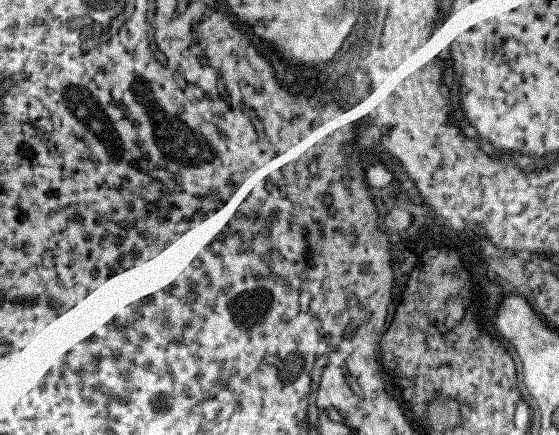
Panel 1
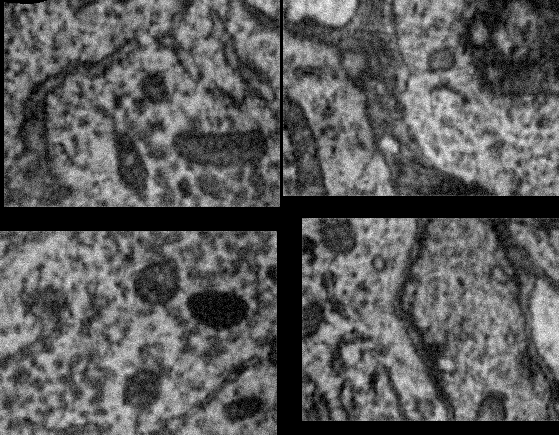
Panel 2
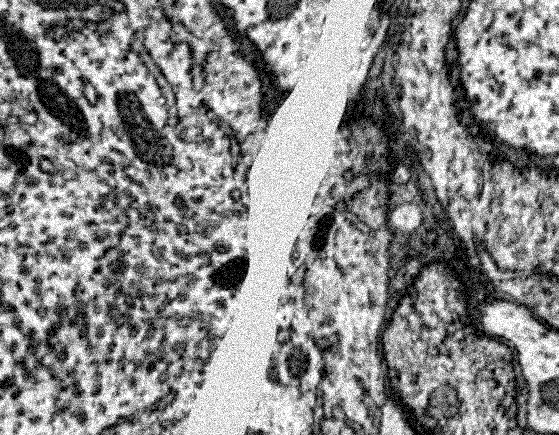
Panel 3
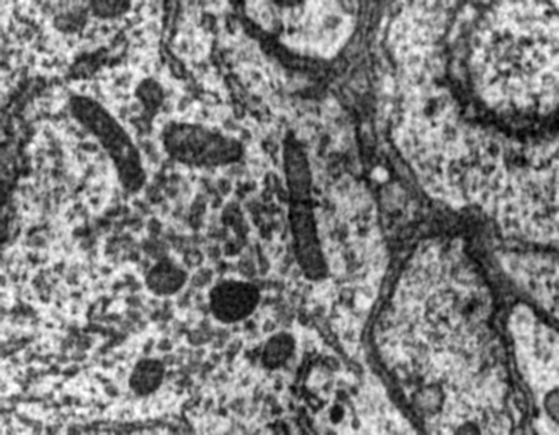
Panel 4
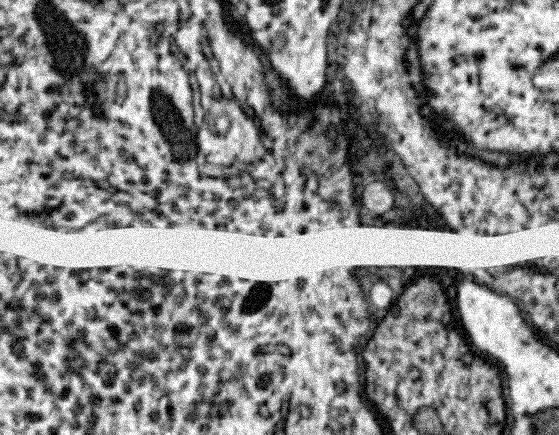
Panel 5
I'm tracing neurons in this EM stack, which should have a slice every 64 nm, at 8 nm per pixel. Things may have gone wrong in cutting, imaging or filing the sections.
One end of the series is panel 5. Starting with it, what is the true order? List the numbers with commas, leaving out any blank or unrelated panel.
5, 3, 1, 4, 2

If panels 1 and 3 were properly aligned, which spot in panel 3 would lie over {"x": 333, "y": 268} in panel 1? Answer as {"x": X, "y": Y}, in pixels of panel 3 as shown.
{"x": 338, "y": 248}

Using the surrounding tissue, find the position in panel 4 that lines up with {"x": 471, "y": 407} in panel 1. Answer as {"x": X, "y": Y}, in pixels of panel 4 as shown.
{"x": 458, "y": 392}

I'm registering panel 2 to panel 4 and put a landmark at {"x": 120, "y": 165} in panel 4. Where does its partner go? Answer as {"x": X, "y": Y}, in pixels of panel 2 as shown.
{"x": 120, "y": 157}

